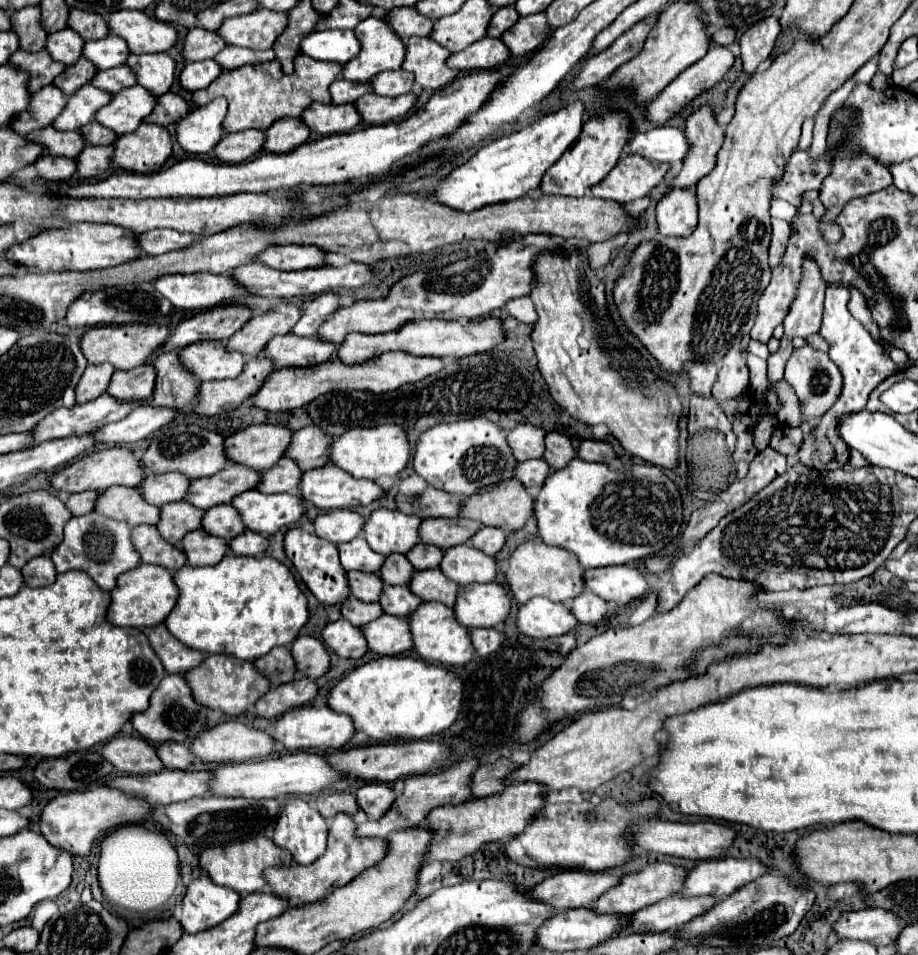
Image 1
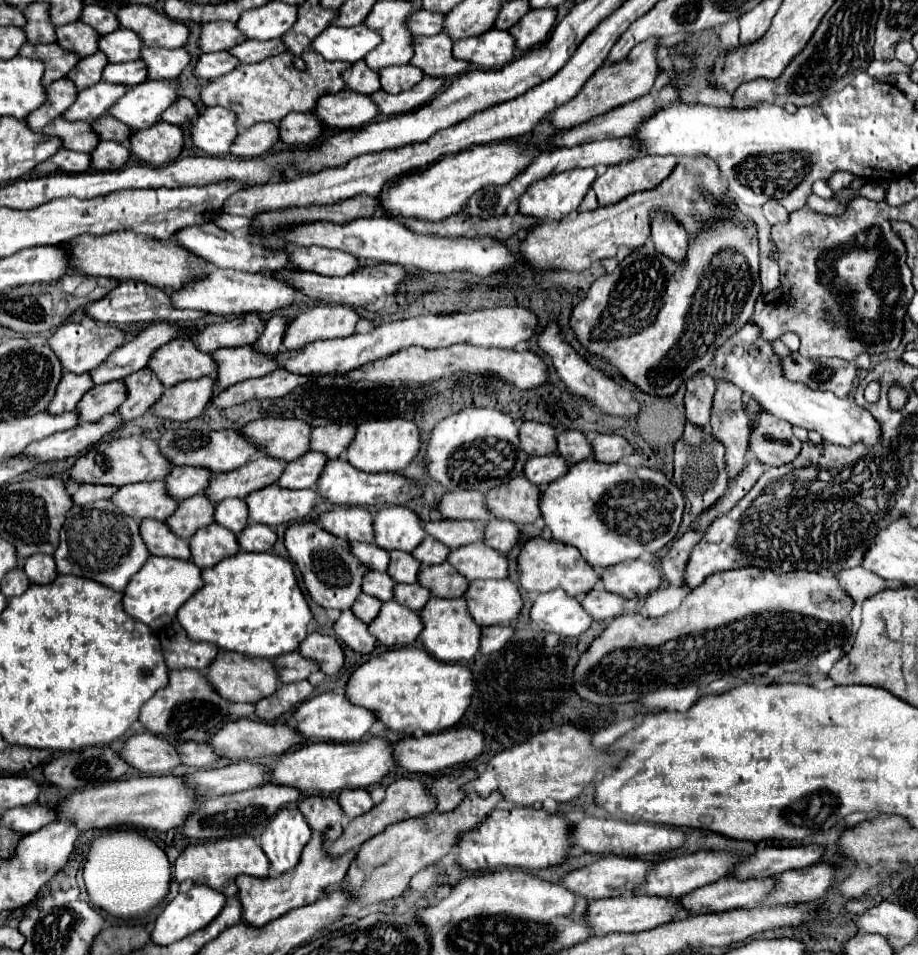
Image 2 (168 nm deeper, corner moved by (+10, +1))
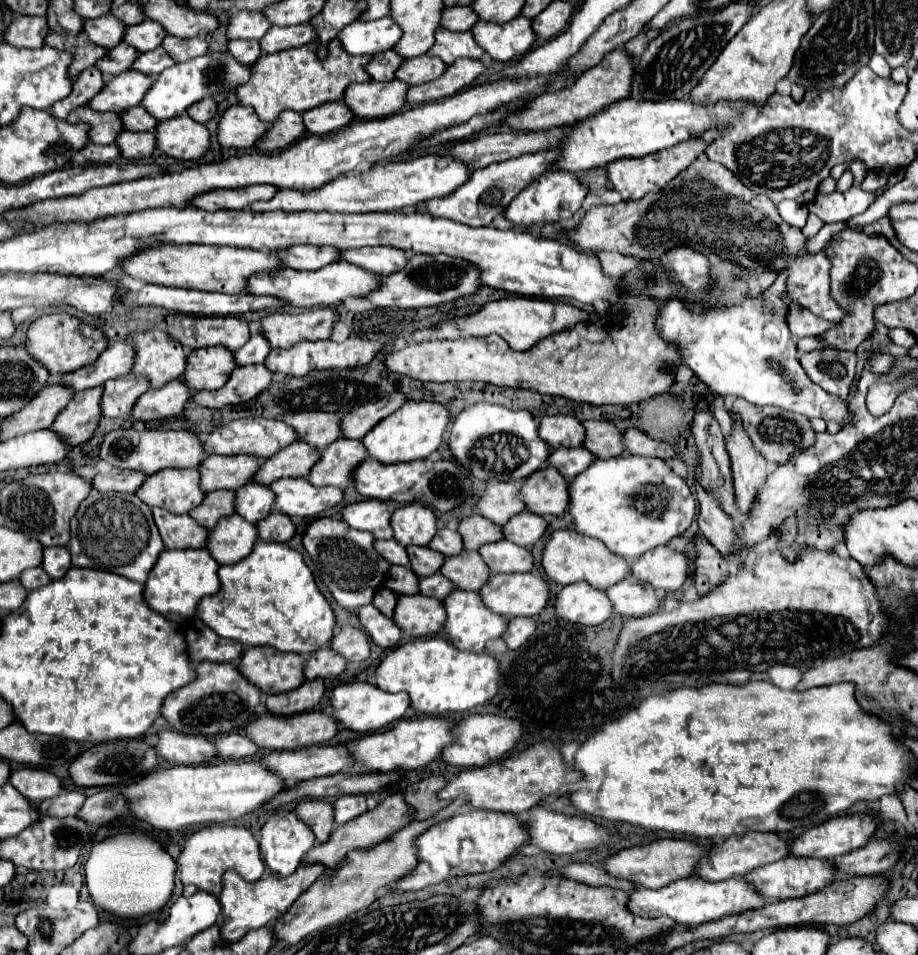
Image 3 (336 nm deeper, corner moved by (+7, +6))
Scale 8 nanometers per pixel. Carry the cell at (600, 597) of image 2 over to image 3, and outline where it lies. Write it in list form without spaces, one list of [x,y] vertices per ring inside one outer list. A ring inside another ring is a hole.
[[[632,576],[606,588],[606,596],[612,602],[614,612],[626,618],[646,616],[660,608],[660,598],[656,592],[652,588],[646,588],[646,584],[638,584],[638,580]]]

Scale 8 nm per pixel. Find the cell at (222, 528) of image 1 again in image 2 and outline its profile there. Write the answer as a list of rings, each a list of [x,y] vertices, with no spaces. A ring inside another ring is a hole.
[[[223,499],[221,503],[217,503],[215,523],[239,535],[249,525],[249,513],[247,513],[245,499]]]

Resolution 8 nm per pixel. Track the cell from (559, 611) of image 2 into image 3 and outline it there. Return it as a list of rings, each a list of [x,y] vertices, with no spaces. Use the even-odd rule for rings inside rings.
[[[574,582],[556,594],[554,612],[556,618],[578,626],[598,626],[612,614],[612,608],[602,590],[590,588],[586,582]]]

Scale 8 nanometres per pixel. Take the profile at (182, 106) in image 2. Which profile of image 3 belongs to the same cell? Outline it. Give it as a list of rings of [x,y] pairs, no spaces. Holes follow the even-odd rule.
[[[202,98],[200,102],[192,104],[192,106],[186,110],[186,114],[192,116],[192,120],[196,120],[196,122],[200,122],[200,124],[206,124],[206,122],[214,116],[214,112],[216,112],[216,102],[214,102],[212,98]]]

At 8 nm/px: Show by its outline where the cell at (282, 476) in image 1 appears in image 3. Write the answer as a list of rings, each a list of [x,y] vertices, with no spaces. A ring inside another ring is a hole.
[[[340,438],[320,452],[318,462],[308,474],[308,482],[314,486],[348,486],[350,470],[364,458],[368,456],[360,440]]]

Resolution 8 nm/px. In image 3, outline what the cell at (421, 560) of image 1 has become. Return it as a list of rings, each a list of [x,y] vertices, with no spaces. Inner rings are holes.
[[[442,528],[436,532],[436,536],[432,538],[432,542],[428,544],[428,548],[444,554],[444,556],[458,556],[462,552],[462,540],[458,536],[458,532]]]

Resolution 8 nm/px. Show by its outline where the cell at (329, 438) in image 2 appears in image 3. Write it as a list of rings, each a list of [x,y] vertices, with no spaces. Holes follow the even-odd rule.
[[[386,396],[386,400],[376,400],[364,406],[356,406],[340,422],[342,438],[362,440],[382,418],[398,410],[406,400],[408,400],[406,396]]]

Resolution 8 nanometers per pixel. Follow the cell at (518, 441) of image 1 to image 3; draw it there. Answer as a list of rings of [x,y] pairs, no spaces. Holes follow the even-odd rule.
[[[544,416],[540,418],[538,436],[550,448],[566,448],[566,446],[582,446],[584,428],[582,422],[574,416]]]

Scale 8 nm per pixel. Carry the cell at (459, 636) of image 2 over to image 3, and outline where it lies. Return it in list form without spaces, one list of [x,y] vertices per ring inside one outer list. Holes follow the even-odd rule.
[[[452,590],[444,600],[444,610],[446,610],[446,622],[442,632],[448,636],[448,640],[460,648],[460,650],[468,650],[468,652],[482,652],[488,640],[500,638],[502,632],[506,630],[508,618],[506,616],[498,616],[494,612],[490,612],[484,604],[482,598],[478,596],[478,592],[466,592],[466,590]]]

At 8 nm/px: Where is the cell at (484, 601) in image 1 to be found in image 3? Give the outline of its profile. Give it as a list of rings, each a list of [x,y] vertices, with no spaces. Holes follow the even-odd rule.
[[[530,572],[492,574],[480,588],[480,596],[494,614],[506,618],[536,616],[548,602],[548,584]]]

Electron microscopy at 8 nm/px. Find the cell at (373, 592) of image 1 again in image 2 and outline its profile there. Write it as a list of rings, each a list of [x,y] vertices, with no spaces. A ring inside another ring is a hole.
[[[369,571],[363,579],[363,593],[373,595],[381,601],[391,601],[393,599],[393,587],[397,583],[391,581],[391,577],[387,573],[381,571]]]

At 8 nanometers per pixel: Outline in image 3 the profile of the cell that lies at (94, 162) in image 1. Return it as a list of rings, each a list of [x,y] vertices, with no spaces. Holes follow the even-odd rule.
[[[122,130],[116,136],[116,146],[120,148],[122,158],[126,160],[144,160],[154,152],[154,134],[152,132],[128,132]]]

